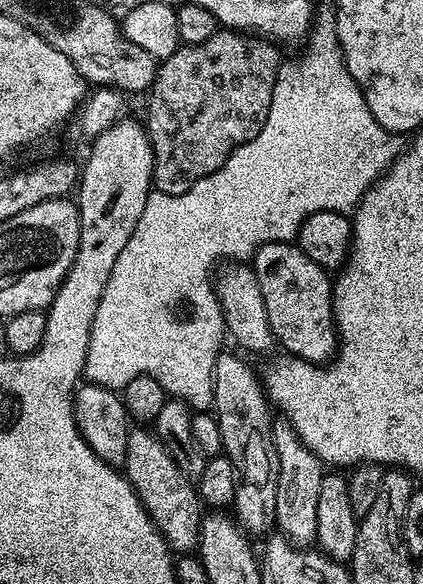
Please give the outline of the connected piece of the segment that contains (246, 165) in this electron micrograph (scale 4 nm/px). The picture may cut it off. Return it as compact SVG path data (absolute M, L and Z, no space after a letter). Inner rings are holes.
M313 31L308 34L308 41L309 50L302 57L295 58L294 61L286 60L278 71L271 95L271 107L267 111L267 119L263 123L259 135L255 135L255 139L239 146L223 163L223 167L219 167L211 175L199 179L187 191L183 191L179 195L150 192L147 203L143 207L143 215L139 215L139 223L135 223L135 231L131 231L131 239L127 239L127 247L123 247L123 251L119 251L115 265L111 267L111 273L101 292L101 298L95 307L83 370L84 380L88 384L101 385L104 389L121 391L124 390L127 383L131 383L131 379L150 377L159 383L159 387L165 389L170 398L181 400L197 411L208 410L213 404L213 372L217 366L217 358L223 349L221 340L226 340L227 337L225 317L221 313L221 303L213 278L215 273L213 261L219 260L220 257L245 257L245 259L249 259L256 253L258 247L269 241L292 242L306 217L315 211L326 209L327 211L348 214L357 208L362 195L369 190L370 185L388 169L389 164L401 152L403 148L402 138L398 134L389 133L383 127L379 127L379 123L375 123L375 115L371 115L360 87L351 79L351 75L347 71L341 49L337 46L336 36L332 32L316 33Z

